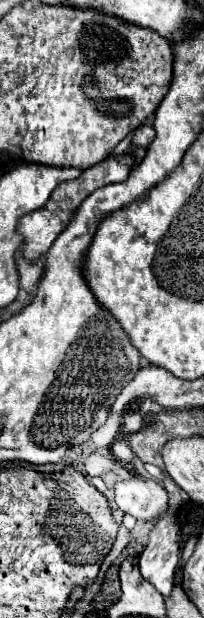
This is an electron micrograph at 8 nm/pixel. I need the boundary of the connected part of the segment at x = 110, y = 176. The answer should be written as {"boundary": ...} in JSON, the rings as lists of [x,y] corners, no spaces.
{"boundary":[[[108,156],[106,160],[102,160],[102,162],[94,164],[92,168],[84,170],[78,178],[66,180],[66,182],[58,184],[58,186],[52,190],[48,202],[46,202],[42,208],[38,208],[38,210],[34,210],[34,212],[22,216],[20,222],[18,222],[18,232],[24,236],[24,258],[26,258],[28,262],[34,262],[34,260],[42,258],[42,256],[48,252],[48,248],[54,244],[54,240],[64,232],[64,228],[66,228],[68,222],[72,220],[72,216],[74,216],[74,212],[78,210],[78,206],[82,204],[82,200],[84,200],[86,196],[90,196],[90,194],[92,194],[96,188],[100,188],[100,186],[126,180],[128,174],[130,174],[130,170],[132,170],[132,166],[134,166],[134,158]]]}

